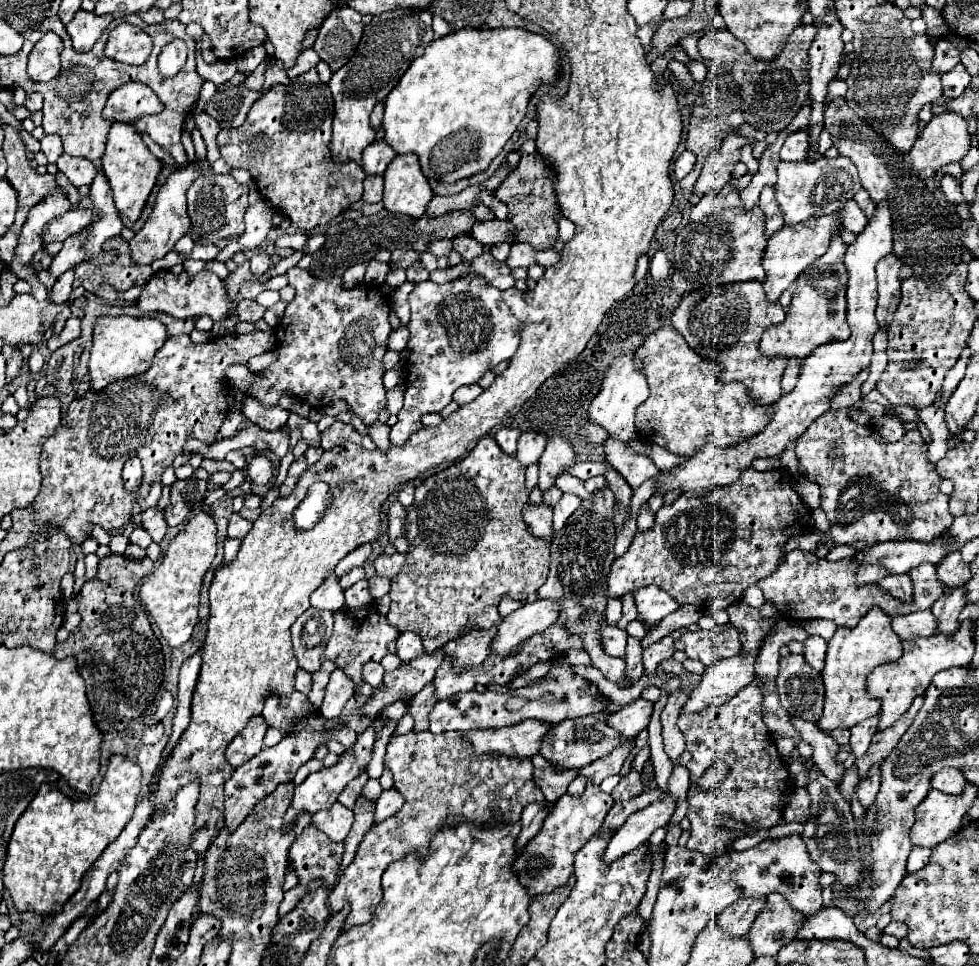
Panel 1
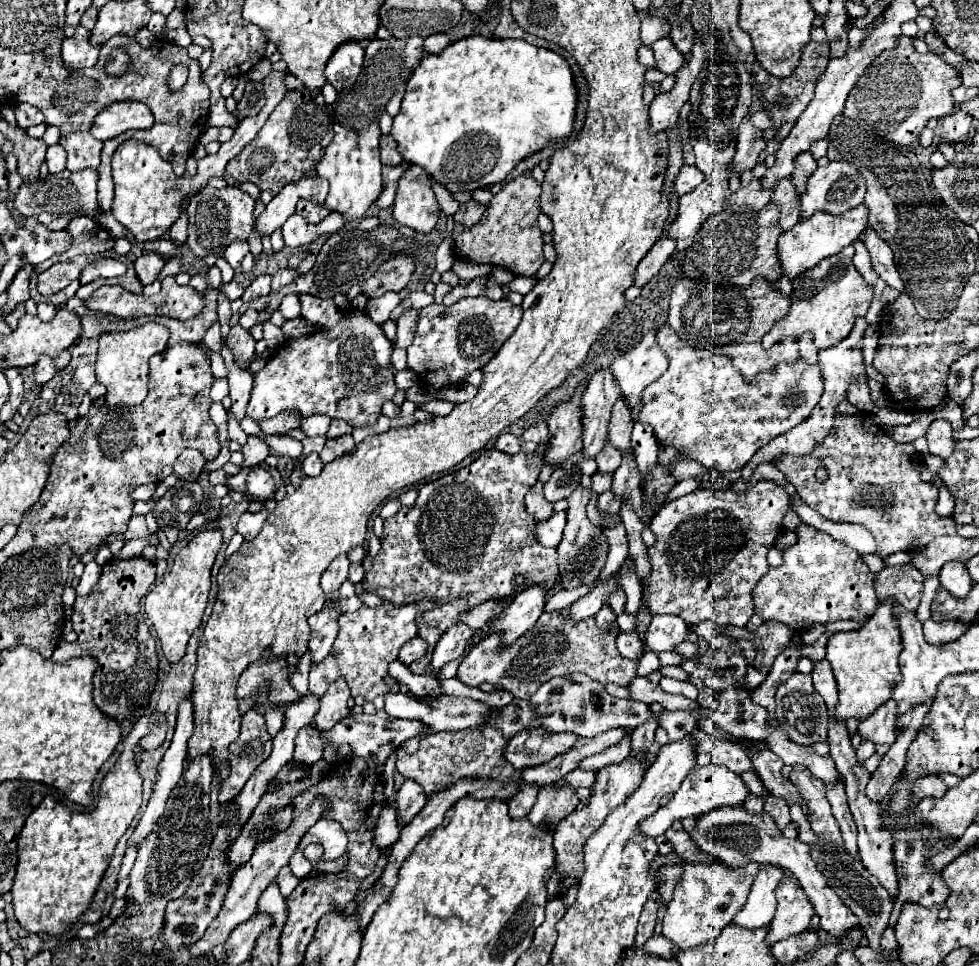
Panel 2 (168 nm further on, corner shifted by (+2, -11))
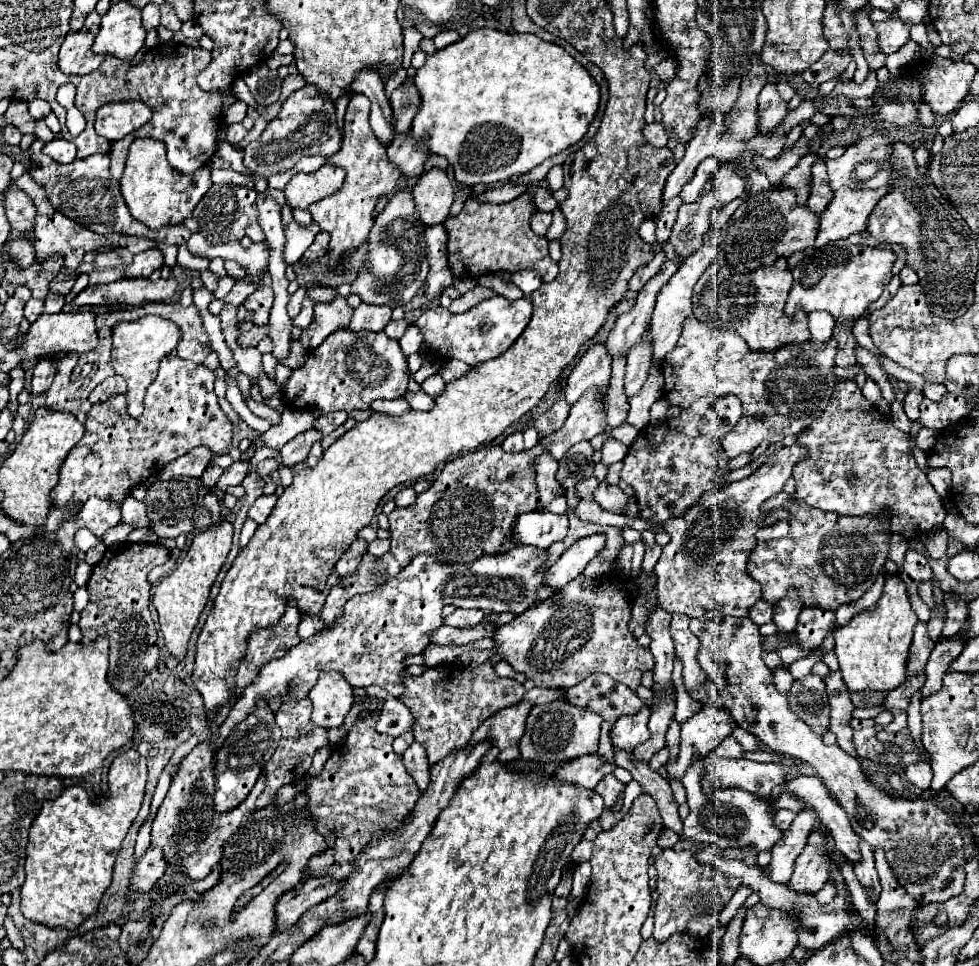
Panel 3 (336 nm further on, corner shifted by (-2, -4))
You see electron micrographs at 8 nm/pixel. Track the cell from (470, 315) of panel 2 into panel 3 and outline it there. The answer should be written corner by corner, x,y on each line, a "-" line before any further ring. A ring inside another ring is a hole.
495,295
461,315
453,315
445,307
427,309
421,313
415,325
421,329
427,345
441,359
459,359
465,361
467,365
479,365
487,359
495,359
503,355
525,331
525,327
531,321
531,313
533,313
533,305
529,299
509,301
505,297

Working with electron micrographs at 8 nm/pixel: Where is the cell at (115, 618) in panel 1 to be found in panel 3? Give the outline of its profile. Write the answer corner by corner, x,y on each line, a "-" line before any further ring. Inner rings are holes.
117,543
107,547
103,559
93,567
87,583
89,605
81,611
81,643
91,643
91,635
109,637
109,683
125,697
145,681
145,675
153,671
159,659
157,629
149,611
151,585
147,583
147,575
155,565
167,563
169,557
169,549
161,543

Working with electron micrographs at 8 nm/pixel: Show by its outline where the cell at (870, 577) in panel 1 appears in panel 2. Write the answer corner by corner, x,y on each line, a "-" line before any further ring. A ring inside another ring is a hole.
911,564
889,566
875,574
875,592
879,600
893,598
915,612
923,594
923,576

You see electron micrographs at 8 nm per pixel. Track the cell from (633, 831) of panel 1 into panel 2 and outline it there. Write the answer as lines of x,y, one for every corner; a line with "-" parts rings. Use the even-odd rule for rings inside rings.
707,764
703,768
693,768
685,776
685,780
681,782
681,788
669,800
669,804
661,806
655,814
651,814
649,818
645,818
639,824
639,832
643,836
657,838
657,836
665,834
675,820
683,820
687,816
697,816
697,814
707,814
713,808
721,808
721,806
739,806
745,800
745,794
749,794
745,782
741,780
741,776
737,776
729,768
717,766
717,764

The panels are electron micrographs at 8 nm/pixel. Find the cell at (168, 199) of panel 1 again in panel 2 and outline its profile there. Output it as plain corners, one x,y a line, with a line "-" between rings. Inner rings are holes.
155,252
143,254
143,256
139,256
139,258
135,260
135,272
137,272
141,284
151,284
151,282
155,282
163,266
165,266
165,260
163,260
159,254
155,254

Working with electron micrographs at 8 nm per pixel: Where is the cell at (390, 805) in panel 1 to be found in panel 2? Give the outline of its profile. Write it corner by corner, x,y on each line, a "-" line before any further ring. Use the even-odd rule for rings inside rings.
405,780
403,786
397,792
395,800
395,812
397,820
405,826
413,820
413,816
425,806
425,794
421,792
419,784
413,784
413,780

